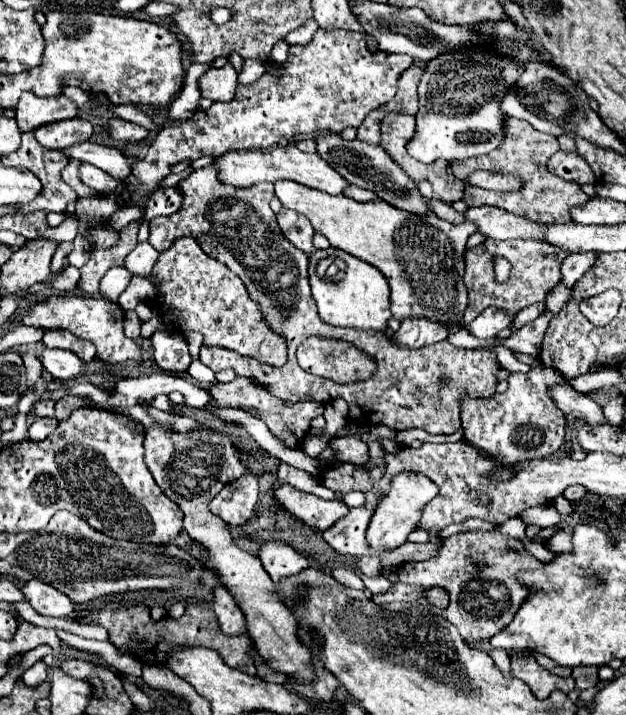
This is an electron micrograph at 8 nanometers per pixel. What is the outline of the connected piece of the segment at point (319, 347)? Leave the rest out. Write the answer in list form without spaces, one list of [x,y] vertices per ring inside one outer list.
[[[310,337],[298,347],[298,363],[312,375],[328,377],[338,383],[362,381],[372,377],[376,363],[344,341]]]

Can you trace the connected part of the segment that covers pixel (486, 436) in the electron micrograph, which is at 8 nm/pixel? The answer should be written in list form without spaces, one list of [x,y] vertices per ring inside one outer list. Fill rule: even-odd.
[[[538,365],[528,373],[512,373],[508,377],[508,391],[494,393],[490,397],[470,397],[462,393],[460,399],[460,423],[462,437],[476,449],[488,453],[488,457],[496,463],[496,471],[488,475],[488,479],[504,481],[512,479],[516,463],[544,459],[554,455],[564,441],[564,425],[566,419],[562,411],[548,397],[548,387],[552,383],[564,383],[558,371],[550,367]]]

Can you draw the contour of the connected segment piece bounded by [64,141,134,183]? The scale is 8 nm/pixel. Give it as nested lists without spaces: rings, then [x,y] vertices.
[[[80,143],[80,145],[72,145],[64,149],[64,155],[68,155],[68,159],[78,159],[78,161],[86,161],[92,163],[96,167],[100,167],[102,171],[106,171],[108,175],[112,175],[116,181],[124,183],[124,179],[130,175],[134,159],[122,155],[118,149],[110,149],[110,147],[102,147],[96,143]]]

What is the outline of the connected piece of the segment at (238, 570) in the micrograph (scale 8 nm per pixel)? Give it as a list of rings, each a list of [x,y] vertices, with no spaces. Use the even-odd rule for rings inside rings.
[[[150,427],[146,431],[146,465],[156,479],[158,487],[182,509],[184,513],[184,531],[206,549],[206,567],[224,583],[230,595],[236,599],[238,607],[246,617],[248,635],[254,639],[254,645],[274,671],[294,673],[300,683],[308,683],[314,677],[314,669],[310,665],[310,649],[300,643],[298,623],[292,611],[282,603],[278,585],[270,579],[266,569],[262,567],[256,555],[242,551],[230,531],[228,525],[214,517],[208,509],[210,499],[226,487],[232,479],[238,479],[246,465],[236,453],[238,445],[232,441],[232,435],[224,429],[202,427],[200,431],[176,433],[164,431],[162,427]]]

